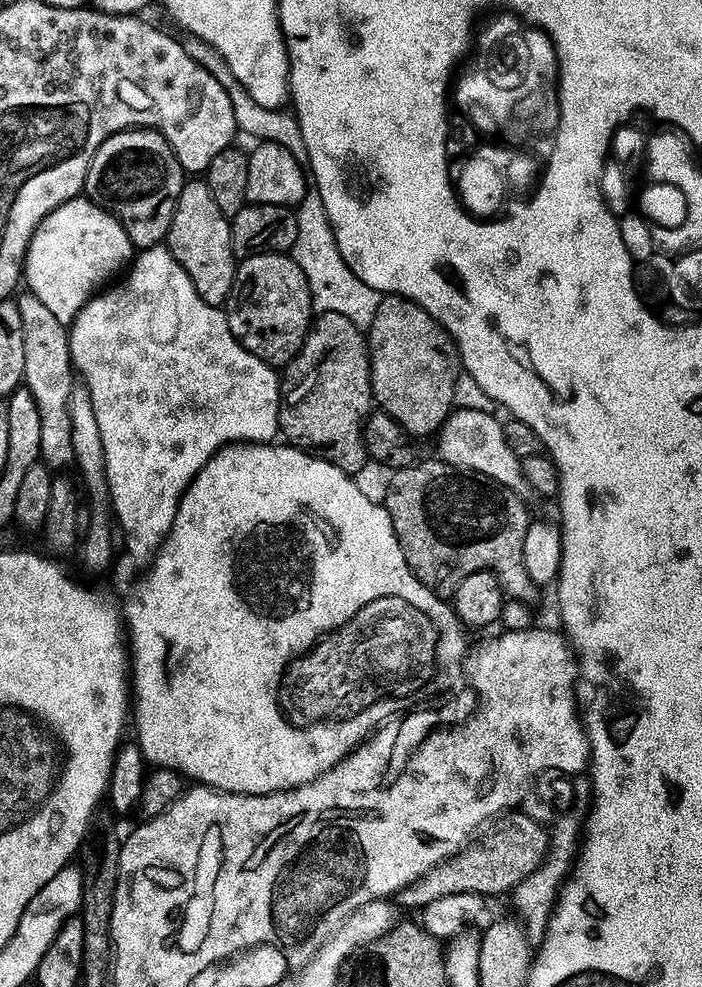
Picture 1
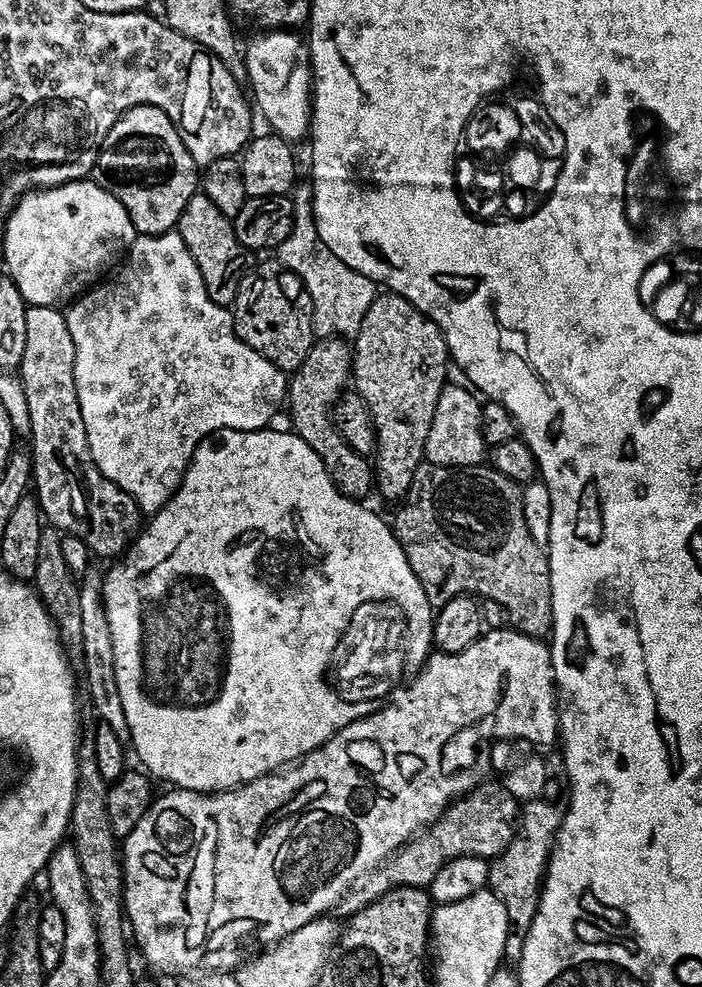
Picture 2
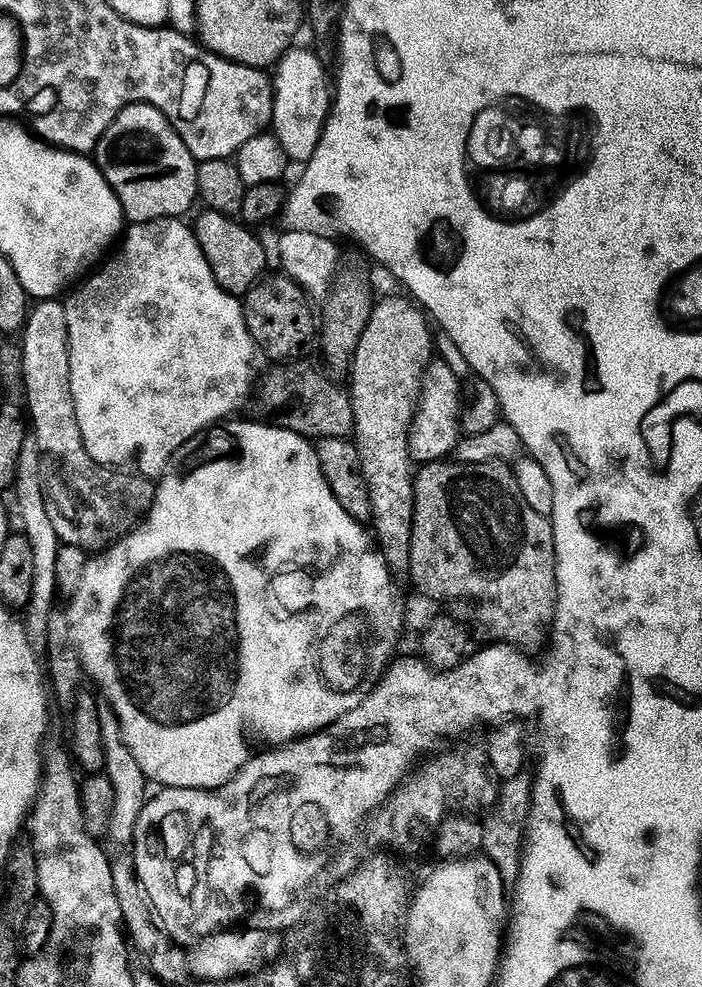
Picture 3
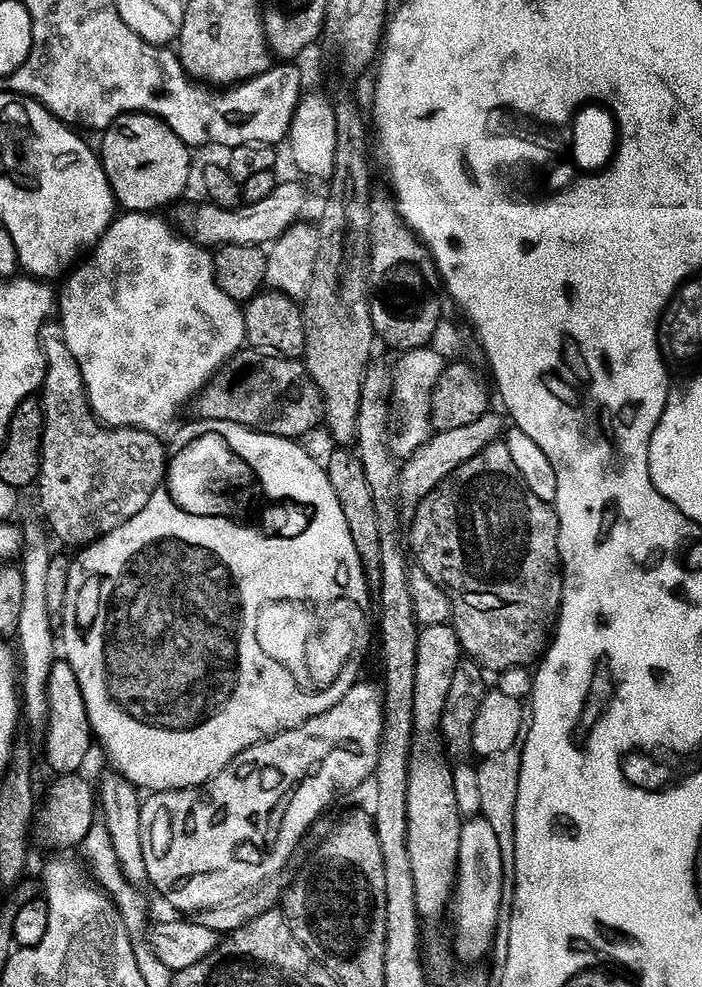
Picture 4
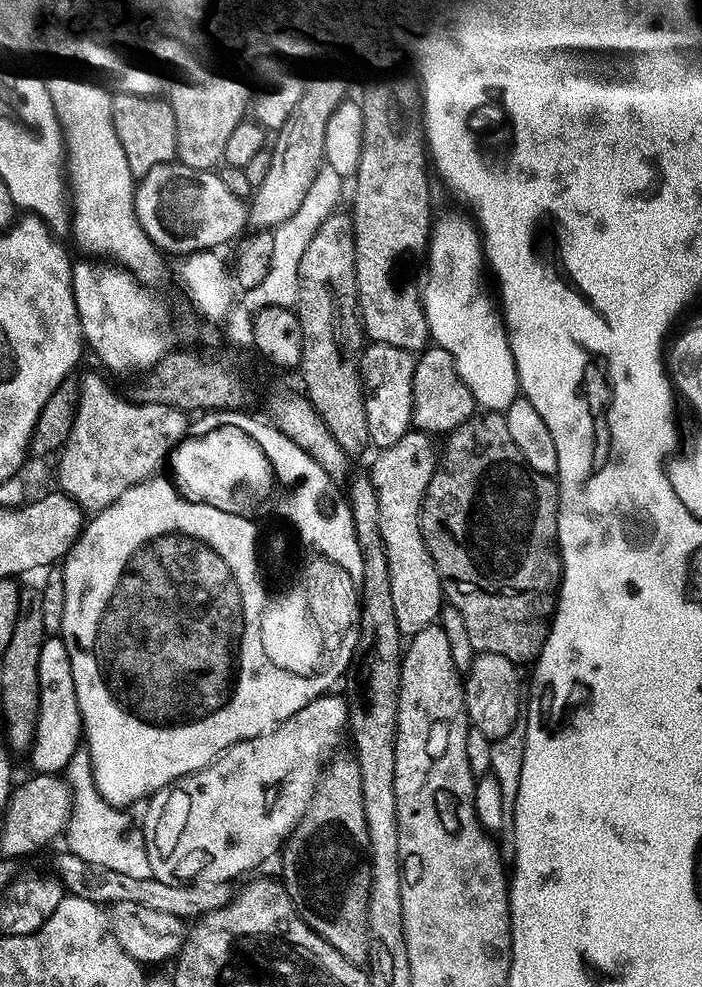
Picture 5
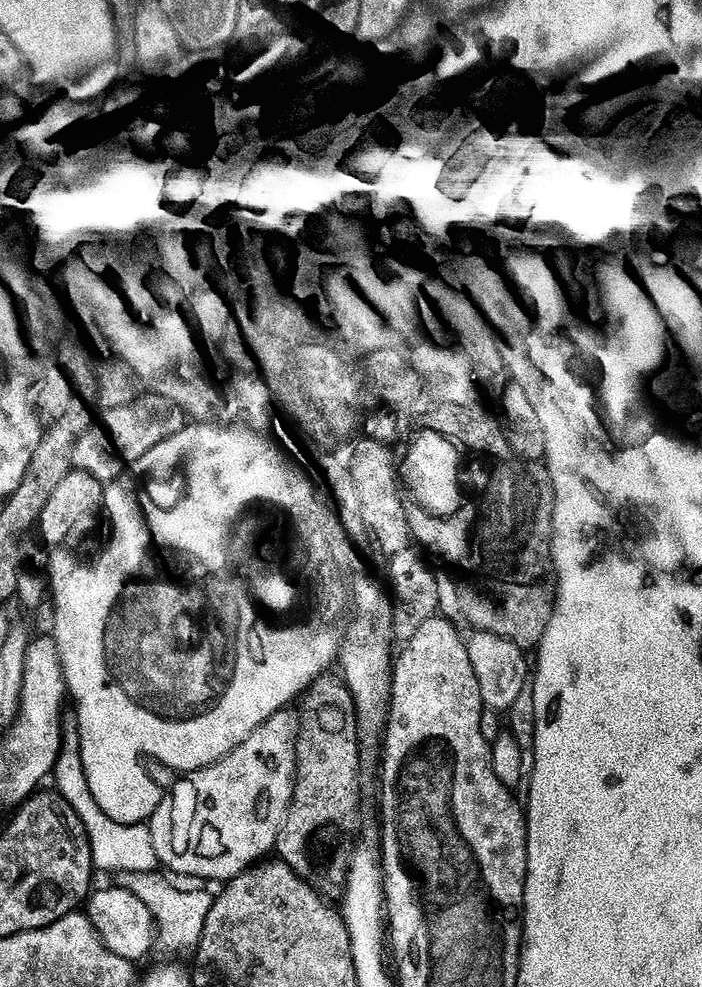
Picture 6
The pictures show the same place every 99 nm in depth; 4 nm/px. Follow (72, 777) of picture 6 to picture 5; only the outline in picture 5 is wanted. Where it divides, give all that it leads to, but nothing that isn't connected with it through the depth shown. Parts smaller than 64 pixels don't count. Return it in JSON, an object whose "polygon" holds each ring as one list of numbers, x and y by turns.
{"polygon":[[91,797,88,802,80,801,73,807,66,829,67,849,91,865,103,866,120,874,148,880,152,877,149,856,146,854,143,829,126,815,104,802,100,797]]}

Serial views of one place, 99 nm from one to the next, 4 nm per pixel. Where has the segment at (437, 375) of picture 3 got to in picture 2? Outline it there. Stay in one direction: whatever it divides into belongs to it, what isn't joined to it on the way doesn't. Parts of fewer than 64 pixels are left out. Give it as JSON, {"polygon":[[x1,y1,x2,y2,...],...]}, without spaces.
{"polygon":[[445,383,442,394,438,398,438,406,434,410,434,422,430,422,430,434,426,434,426,446,424,447,424,460,427,461,429,465,443,464,445,466,451,466,453,468,470,468,474,464,485,463,486,452,484,456,484,450,486,450,486,443,484,440,484,428,482,425,485,423,485,415,482,411,482,404,476,401,478,399,477,393,475,391,463,388,462,386,454,386,449,383]]}

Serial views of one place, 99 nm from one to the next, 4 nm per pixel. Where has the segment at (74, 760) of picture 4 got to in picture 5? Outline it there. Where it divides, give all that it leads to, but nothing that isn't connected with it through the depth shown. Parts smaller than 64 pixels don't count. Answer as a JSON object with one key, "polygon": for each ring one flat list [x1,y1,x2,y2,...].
{"polygon":[[60,636,45,639,41,657,38,658,37,682,40,687,40,705,30,749,31,771,36,774,60,774,71,762,76,747,82,744,82,725,74,690,74,674,70,670,70,654]]}

